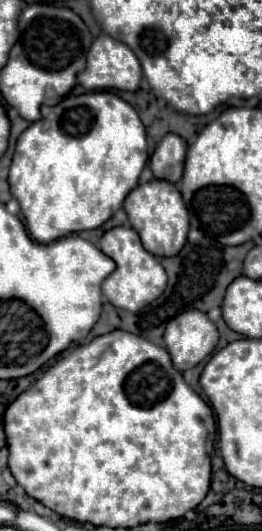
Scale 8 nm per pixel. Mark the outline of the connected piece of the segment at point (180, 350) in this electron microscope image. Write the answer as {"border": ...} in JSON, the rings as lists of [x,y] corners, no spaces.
{"border":[[[187,310],[167,324],[163,340],[171,354],[173,366],[183,372],[195,368],[215,350],[219,332],[205,312]]]}

